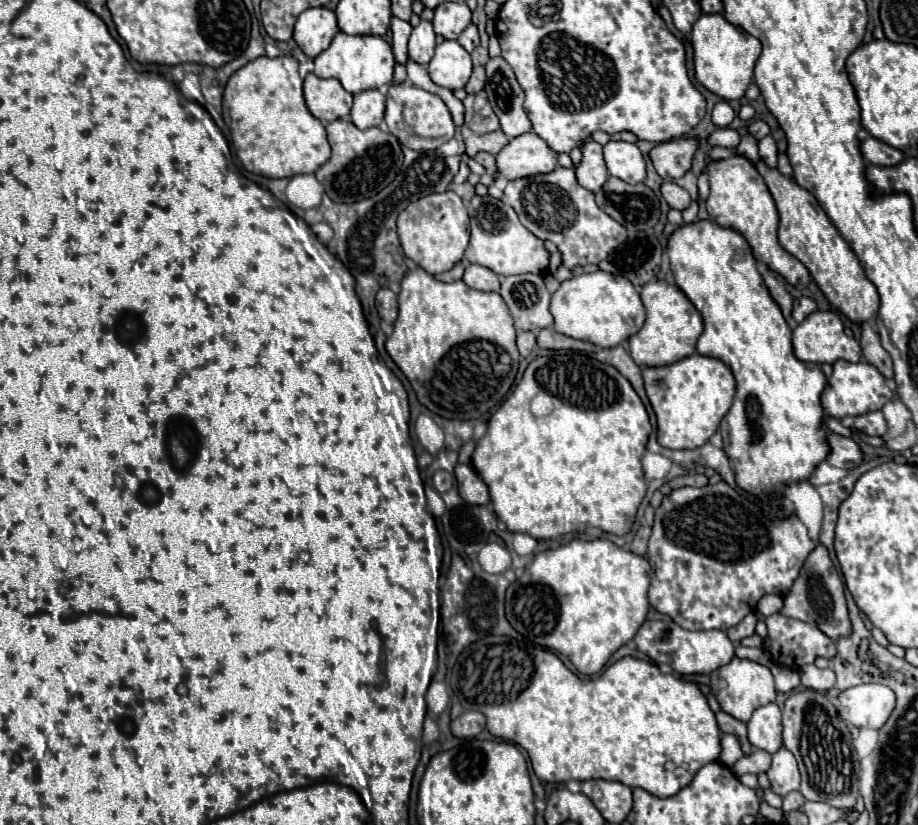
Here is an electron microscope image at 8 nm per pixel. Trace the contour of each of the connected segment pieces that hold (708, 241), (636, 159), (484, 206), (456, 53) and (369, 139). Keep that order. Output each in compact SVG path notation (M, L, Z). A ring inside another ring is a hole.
M701 219L677 227L667 241L669 267L675 285L689 297L703 317L703 333L697 341L697 353L723 361L735 375L737 391L729 413L721 421L723 451L735 467L737 483L749 493L765 493L783 487L789 481L807 479L813 467L825 459L827 431L821 427L825 417L821 407L821 391L827 385L819 365L799 361L791 347L791 329L787 327L779 305L771 299L759 271L753 251L745 237L731 227L721 227L711 219Z
M609 141L603 147L603 157L609 175L635 185L645 179L645 161L637 145L625 141Z
M475 195L469 203L469 217L471 217L471 241L465 249L465 257L471 263L483 265L497 275L521 275L521 273L535 273L545 275L549 267L549 251L545 243L535 237L527 227L519 223L519 217L513 207L505 205L493 197L479 197Z
M443 41L437 45L427 69L431 81L439 87L463 89L471 77L471 57L457 41Z
M335 119L327 123L327 139L333 149L329 161L315 171L319 183L323 183L325 193L337 203L355 203L367 197L377 195L385 189L403 165L403 151L399 141L391 135L381 131L379 127L371 129L357 129L349 119Z

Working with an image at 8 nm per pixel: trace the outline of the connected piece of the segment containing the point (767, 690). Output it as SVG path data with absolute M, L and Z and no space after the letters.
M733 657L731 663L719 667L717 671L713 671L709 685L711 685L711 691L713 691L715 699L719 701L721 709L727 715L731 715L731 717L735 717L735 719L739 719L743 723L747 723L751 719L751 715L753 715L753 711L757 707L773 703L775 693L777 693L775 683L773 683L773 675L771 675L771 671L767 667L763 667L759 663L753 663L753 661L739 659L739 657Z

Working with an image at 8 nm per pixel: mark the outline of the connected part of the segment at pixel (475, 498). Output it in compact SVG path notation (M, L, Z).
M457 465L455 467L457 487L463 501L471 505L487 505L489 503L489 491L483 479L477 475L477 471L471 465Z

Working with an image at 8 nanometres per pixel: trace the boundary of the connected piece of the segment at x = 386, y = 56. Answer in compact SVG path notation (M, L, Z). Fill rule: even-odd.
M337 33L331 41L329 49L325 49L321 55L315 57L315 75L323 79L339 79L343 89L351 95L367 89L379 89L383 85L389 85L393 79L393 51L391 45L377 35L345 35Z

